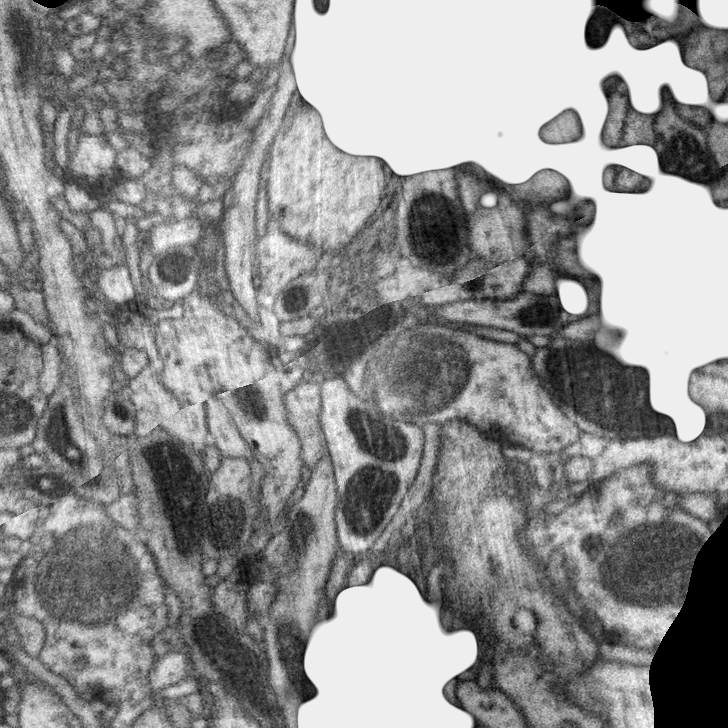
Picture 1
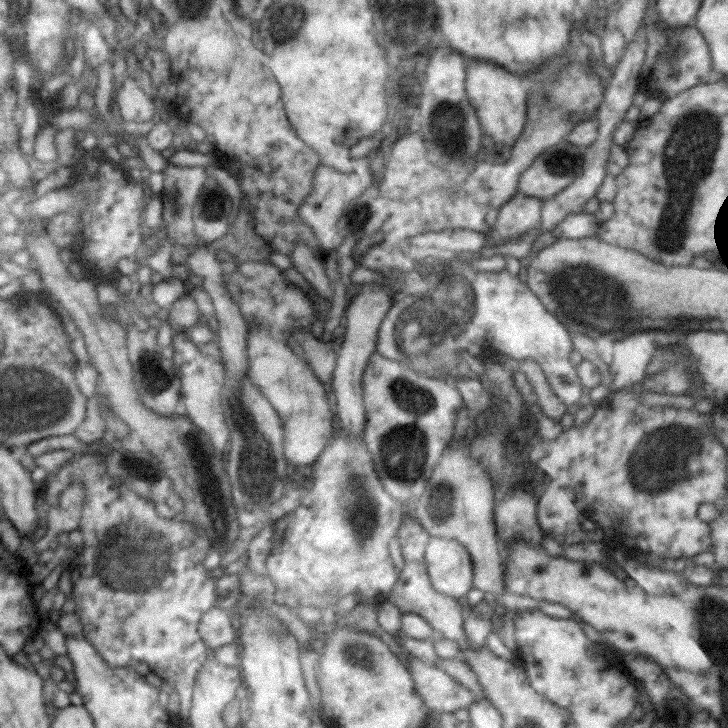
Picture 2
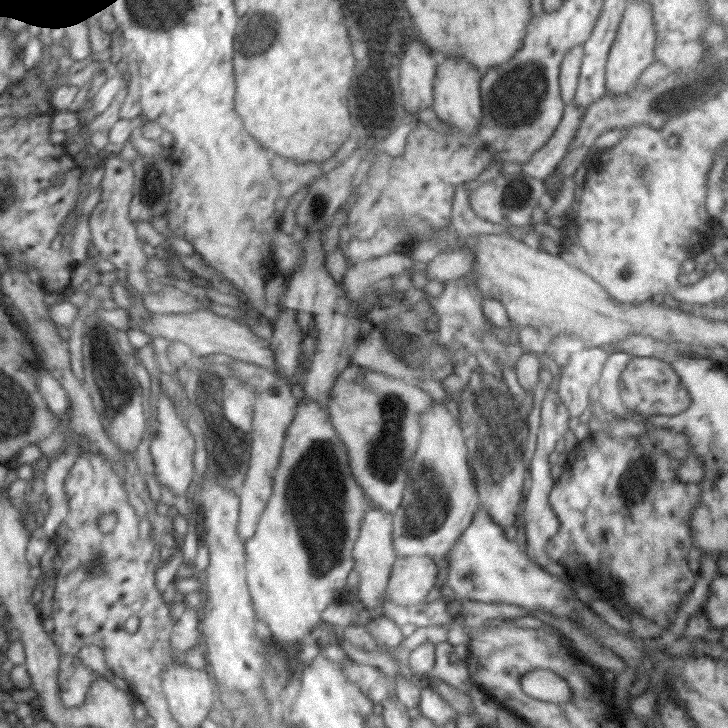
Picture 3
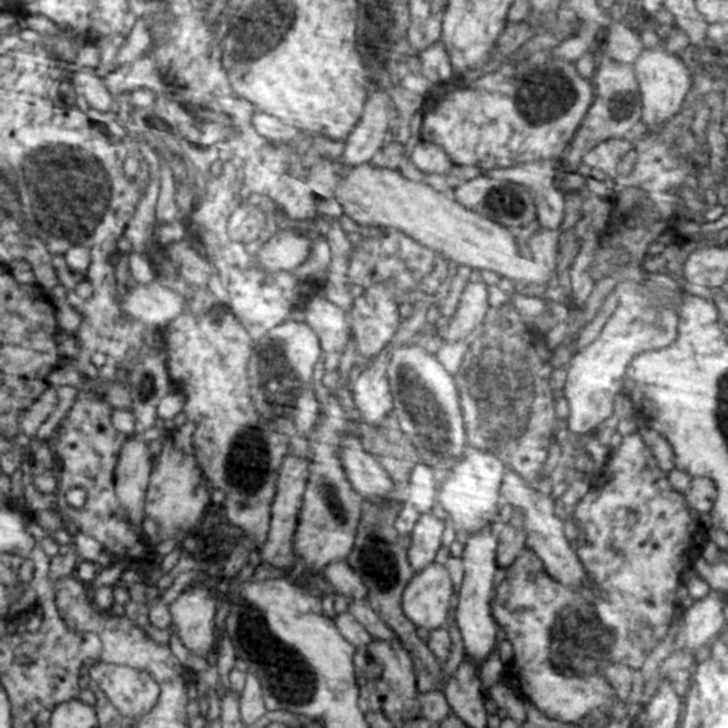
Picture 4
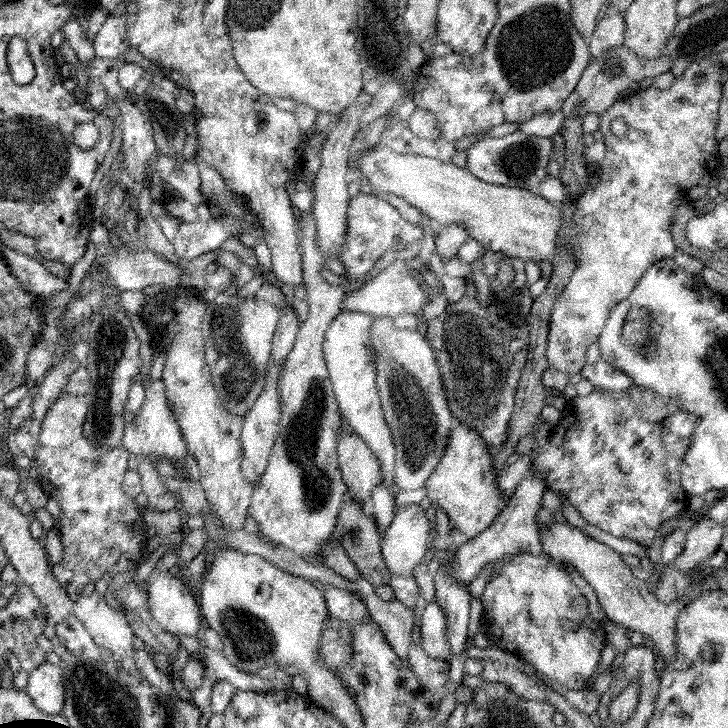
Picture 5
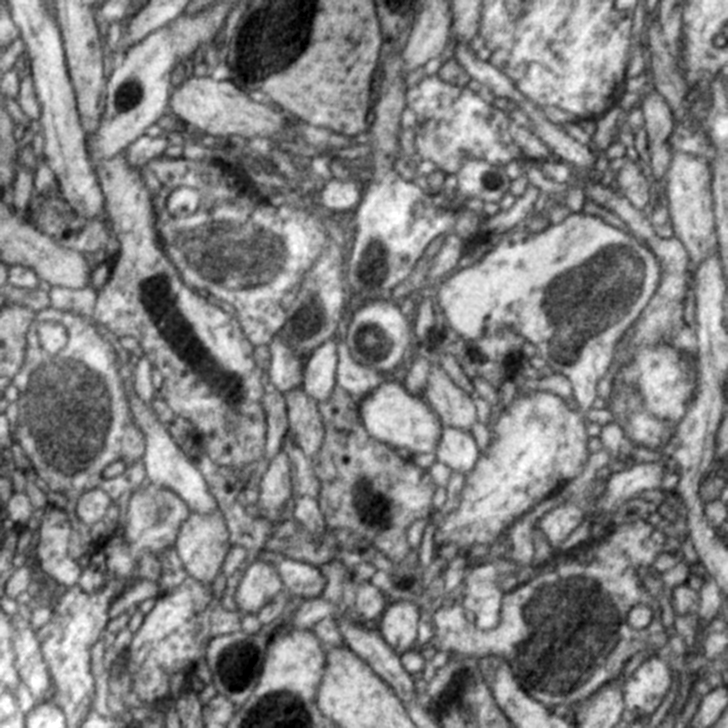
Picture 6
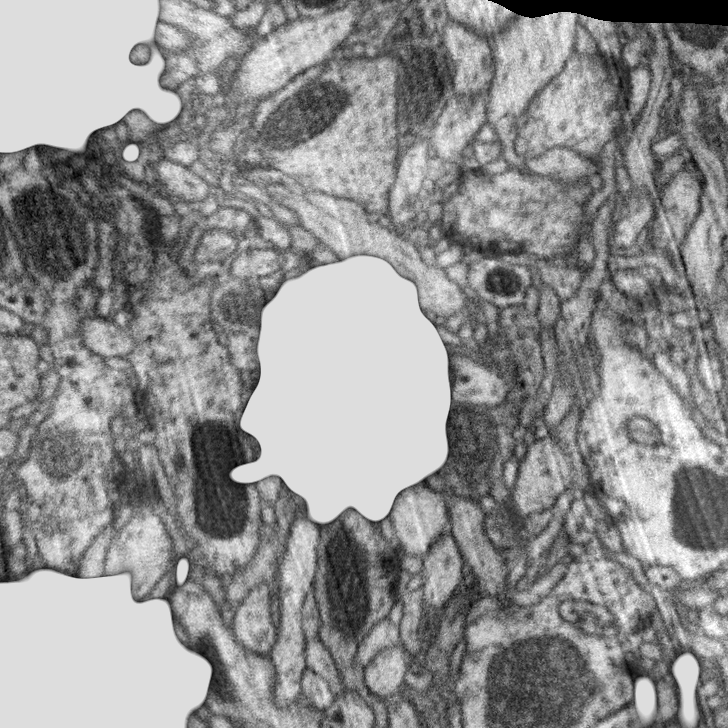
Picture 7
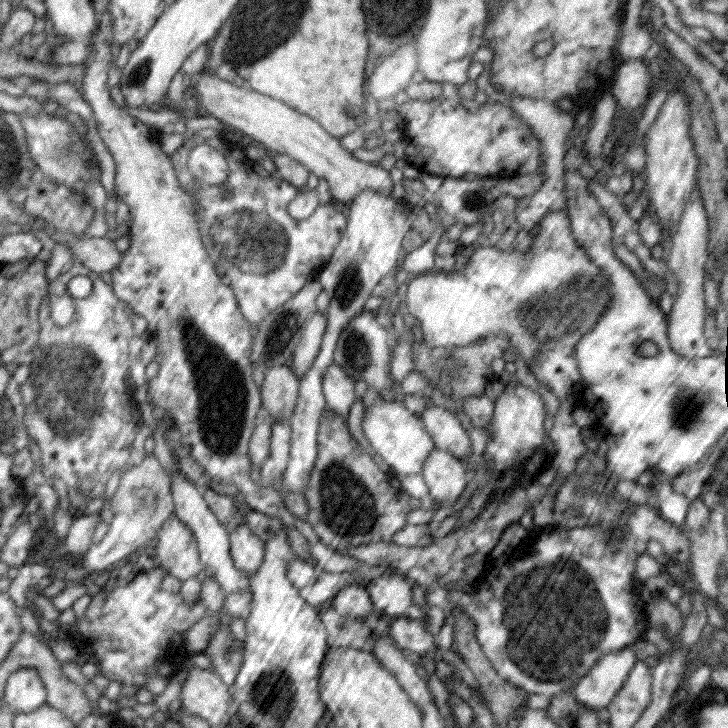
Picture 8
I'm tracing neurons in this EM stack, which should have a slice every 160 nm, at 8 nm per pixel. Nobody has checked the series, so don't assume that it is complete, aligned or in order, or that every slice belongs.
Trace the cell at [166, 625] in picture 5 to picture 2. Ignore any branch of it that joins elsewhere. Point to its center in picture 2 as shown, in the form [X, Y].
[217, 684]

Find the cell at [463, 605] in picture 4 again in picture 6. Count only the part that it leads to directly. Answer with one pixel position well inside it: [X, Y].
[457, 449]

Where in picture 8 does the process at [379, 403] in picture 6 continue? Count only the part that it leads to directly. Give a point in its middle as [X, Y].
[392, 429]

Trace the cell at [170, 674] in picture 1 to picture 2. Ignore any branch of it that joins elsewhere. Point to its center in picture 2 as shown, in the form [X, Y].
[216, 628]

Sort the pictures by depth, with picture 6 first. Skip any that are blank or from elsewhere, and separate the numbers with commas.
6, 8, 7, 4, 5, 3, 2, 1

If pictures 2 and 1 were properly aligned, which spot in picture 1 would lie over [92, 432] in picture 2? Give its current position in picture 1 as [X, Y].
[36, 447]

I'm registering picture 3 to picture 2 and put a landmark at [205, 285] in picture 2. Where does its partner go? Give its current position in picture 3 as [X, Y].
[162, 290]

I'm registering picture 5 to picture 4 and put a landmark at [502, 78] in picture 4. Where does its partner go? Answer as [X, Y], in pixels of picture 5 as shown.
[495, 41]

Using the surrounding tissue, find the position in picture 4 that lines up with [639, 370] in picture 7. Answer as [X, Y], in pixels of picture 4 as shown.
[631, 274]

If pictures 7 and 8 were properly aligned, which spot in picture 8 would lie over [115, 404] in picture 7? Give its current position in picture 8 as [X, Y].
[122, 338]

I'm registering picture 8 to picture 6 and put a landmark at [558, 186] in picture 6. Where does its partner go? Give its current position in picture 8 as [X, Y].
[537, 196]

